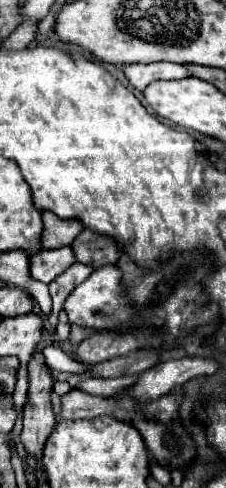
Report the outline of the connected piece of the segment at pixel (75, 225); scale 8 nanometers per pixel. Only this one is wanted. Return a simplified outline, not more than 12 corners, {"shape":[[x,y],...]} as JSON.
{"shape":[[42,211],[42,249],[66,247],[84,229]]}

